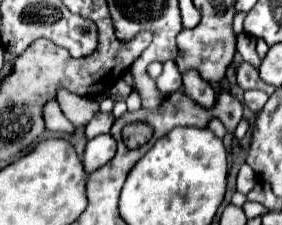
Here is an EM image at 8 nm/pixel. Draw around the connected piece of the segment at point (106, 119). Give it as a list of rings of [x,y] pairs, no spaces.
[[[96,112],[94,118],[92,118],[92,120],[88,122],[88,126],[86,126],[86,138],[94,138],[94,136],[98,136],[98,134],[110,132],[114,120],[116,120],[116,118],[114,118],[112,114],[100,114],[100,112]]]

